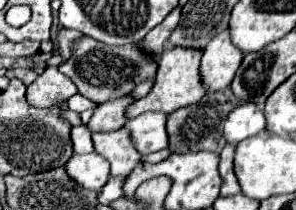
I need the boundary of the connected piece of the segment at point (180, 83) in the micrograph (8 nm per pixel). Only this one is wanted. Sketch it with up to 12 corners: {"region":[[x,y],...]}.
{"region":[[166,47],[150,93],[126,109],[172,113],[198,103],[200,51]]}

